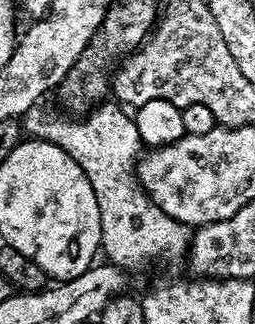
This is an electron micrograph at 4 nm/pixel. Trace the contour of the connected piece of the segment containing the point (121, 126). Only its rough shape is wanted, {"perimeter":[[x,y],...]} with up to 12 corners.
{"perimeter":[[122,107],[22,117],[89,178],[101,252],[128,266],[184,255],[192,229],[139,184],[141,141]]}

